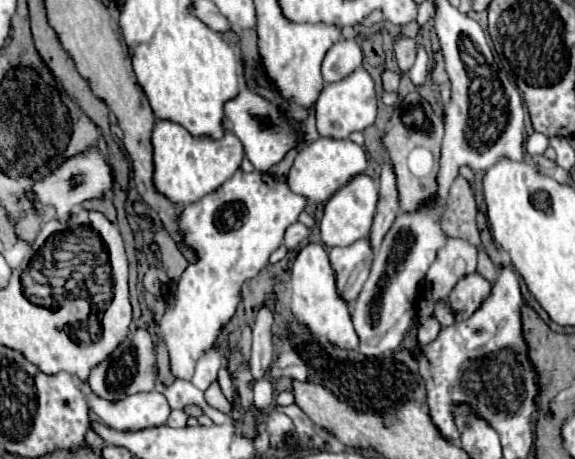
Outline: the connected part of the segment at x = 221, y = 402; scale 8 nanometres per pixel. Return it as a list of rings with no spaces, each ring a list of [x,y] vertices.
[[[212,382],[212,384],[208,386],[208,390],[204,392],[204,398],[206,398],[206,402],[208,402],[212,408],[216,408],[216,410],[220,410],[220,412],[224,412],[226,416],[230,416],[230,414],[232,414],[232,410],[236,408],[236,402],[230,402],[230,400],[222,394],[222,390],[220,390],[220,384],[218,384],[218,382]]]

